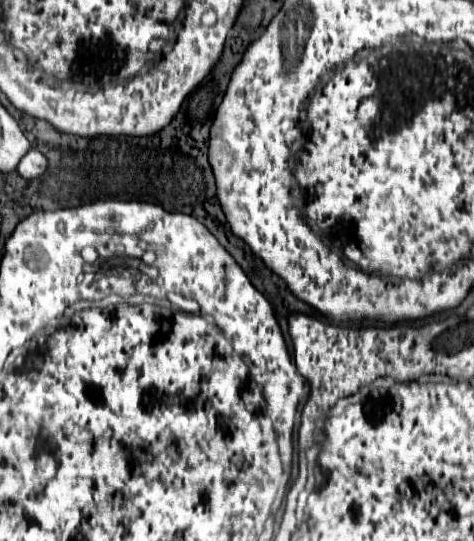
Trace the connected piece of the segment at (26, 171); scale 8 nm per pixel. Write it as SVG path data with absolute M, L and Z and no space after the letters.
M30 149L30 151L22 157L22 161L18 163L16 171L18 171L24 179L34 179L34 177L38 177L38 175L42 175L42 173L46 171L46 165L48 165L46 157L44 157L38 149Z

